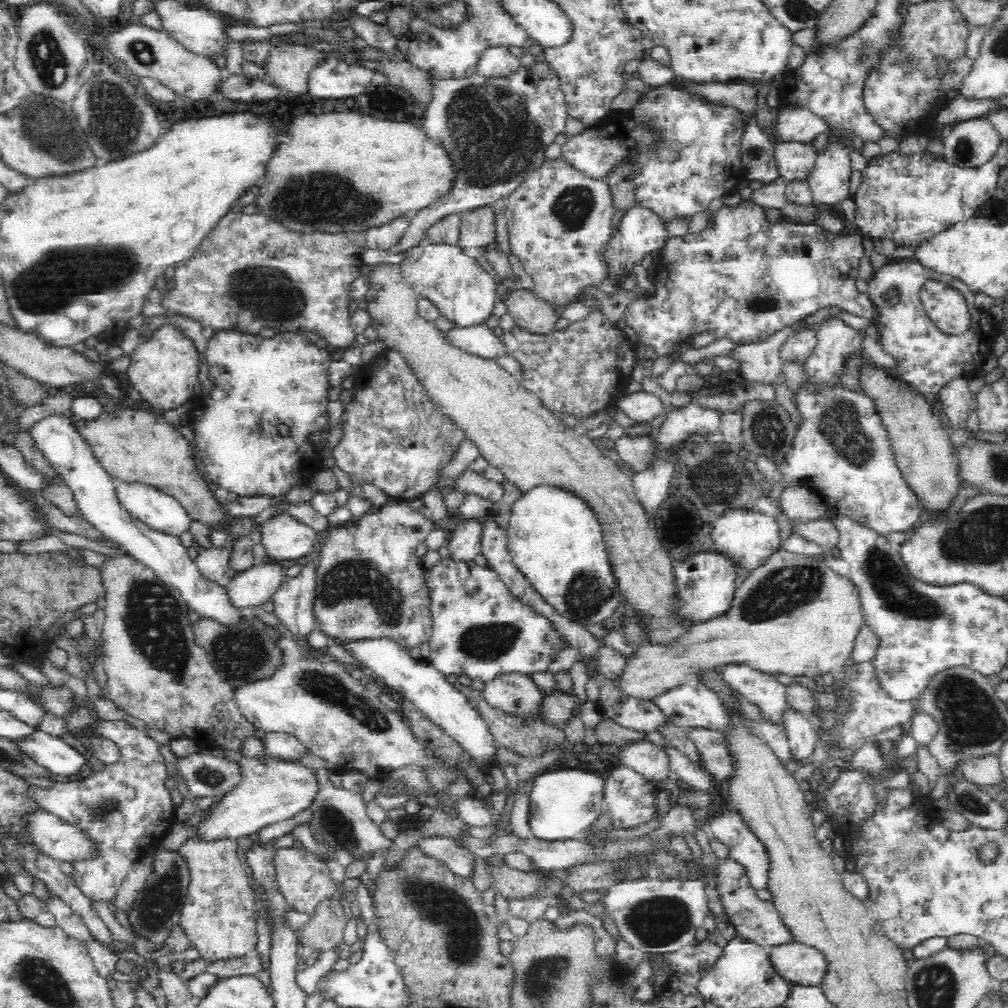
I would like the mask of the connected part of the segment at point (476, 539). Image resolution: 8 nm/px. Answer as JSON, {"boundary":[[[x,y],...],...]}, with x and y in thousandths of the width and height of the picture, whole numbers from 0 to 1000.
{"boundary":[[[463,515],[454,520],[441,543],[442,551],[454,556],[470,556],[477,549],[480,516]]]}

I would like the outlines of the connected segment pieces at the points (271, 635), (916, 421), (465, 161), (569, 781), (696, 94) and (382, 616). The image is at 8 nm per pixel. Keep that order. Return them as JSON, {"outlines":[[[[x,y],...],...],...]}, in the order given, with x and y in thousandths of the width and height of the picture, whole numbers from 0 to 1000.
{"outlines":[[[[256,609],[240,610],[230,617],[221,618],[212,613],[199,612],[191,619],[193,637],[207,651],[208,658],[222,678],[226,678],[234,687],[241,682],[268,676],[276,665],[284,659],[281,635],[285,631],[278,621],[270,621],[260,615]]],[[[858,361],[853,363],[855,387],[869,400],[899,482],[919,510],[931,510],[942,504],[951,488],[944,438],[933,420],[934,415],[925,411],[925,404],[919,400],[917,392],[907,385],[899,385],[891,376],[887,378],[883,371],[877,366],[868,367]]],[[[530,61],[526,65],[514,64],[512,69],[503,74],[482,75],[472,69],[461,76],[452,77],[424,70],[424,80],[427,97],[423,103],[423,133],[427,133],[427,137],[437,137],[438,143],[449,153],[450,162],[454,166],[454,180],[450,191],[443,192],[436,200],[407,215],[407,222],[398,242],[391,246],[391,251],[403,250],[409,244],[419,241],[423,237],[425,226],[436,216],[446,212],[457,213],[504,196],[542,160],[542,147],[550,143],[554,133],[560,131],[563,119],[563,106],[556,76],[542,61]]],[[[578,763],[540,764],[530,770],[530,782],[526,788],[526,820],[530,828],[543,834],[559,834],[578,830],[598,806],[599,772]]],[[[663,83],[641,88],[626,109],[633,117],[651,117],[653,124],[660,129],[660,141],[657,141],[655,155],[637,153],[633,157],[633,164],[628,166],[630,203],[655,212],[661,220],[671,214],[681,214],[685,218],[688,213],[702,208],[706,198],[730,190],[733,183],[739,179],[740,170],[735,161],[739,121],[728,106],[704,100],[696,90],[681,86],[669,87]]],[[[398,497],[366,506],[342,522],[327,524],[321,536],[317,560],[313,565],[311,610],[314,626],[332,640],[343,642],[358,636],[383,633],[406,647],[411,641],[426,637],[430,626],[427,607],[427,583],[423,579],[424,564],[413,551],[413,544],[422,538],[431,519],[405,506]]]]}

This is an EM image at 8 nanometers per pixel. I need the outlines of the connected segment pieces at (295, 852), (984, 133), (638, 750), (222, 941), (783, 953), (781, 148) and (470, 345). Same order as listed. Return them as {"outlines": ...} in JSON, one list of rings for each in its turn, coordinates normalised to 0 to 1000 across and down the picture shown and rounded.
{"outlines":[[[[280,841],[272,846],[272,858],[276,864],[276,876],[288,901],[297,905],[309,905],[317,895],[331,890],[335,878],[329,872],[329,865],[321,855],[317,855],[310,846],[300,841]]],[[[976,115],[949,120],[940,135],[932,137],[935,140],[933,157],[943,165],[966,168],[979,163],[992,135],[986,124]]],[[[645,736],[625,738],[615,745],[616,758],[621,758],[631,767],[644,772],[647,776],[658,776],[668,769],[665,761],[665,749],[656,740]]],[[[194,829],[185,833],[179,844],[188,860],[188,879],[178,918],[190,939],[206,954],[254,945],[256,923],[252,911],[252,886],[246,878],[246,867],[238,856],[234,834]]],[[[792,935],[767,940],[764,951],[776,970],[798,978],[814,979],[823,960],[815,943]]],[[[772,140],[767,145],[767,156],[780,181],[798,181],[809,165],[811,152],[804,142]]],[[[474,320],[463,324],[454,324],[445,327],[446,338],[450,342],[464,348],[466,351],[484,357],[494,357],[502,352],[499,335],[492,333],[482,320]]]]}

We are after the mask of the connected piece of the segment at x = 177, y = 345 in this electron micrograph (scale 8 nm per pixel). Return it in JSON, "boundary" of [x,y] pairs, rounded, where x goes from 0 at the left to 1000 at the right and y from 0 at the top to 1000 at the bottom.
{"boundary":[[[161,322],[145,339],[133,346],[123,373],[143,398],[164,408],[175,407],[192,394],[192,381],[197,378],[196,362],[199,357],[200,353],[188,335],[173,323]]]}

